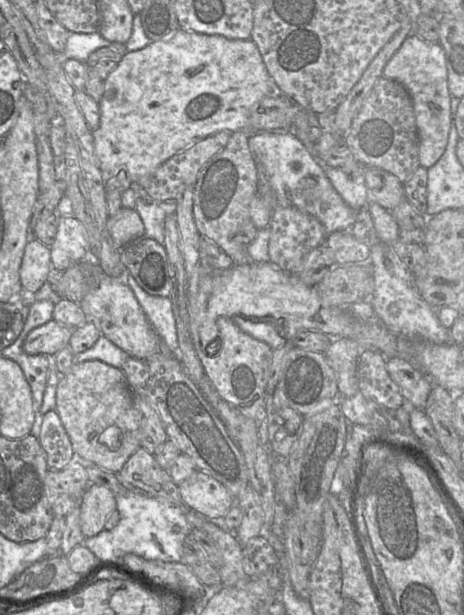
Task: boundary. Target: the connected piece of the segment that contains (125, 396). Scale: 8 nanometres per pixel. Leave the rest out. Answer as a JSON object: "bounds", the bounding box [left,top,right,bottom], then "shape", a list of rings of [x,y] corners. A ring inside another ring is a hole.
{"bounds":[56,360,141,474],"shape":[[[98,360],[73,363],[66,375],[60,376],[56,390],[56,408],[68,434],[76,459],[117,474],[130,456],[140,447],[139,426],[141,413],[134,403],[133,392],[120,368]]]}

